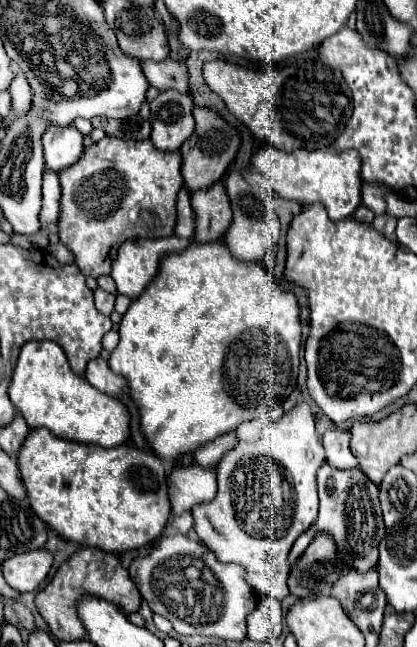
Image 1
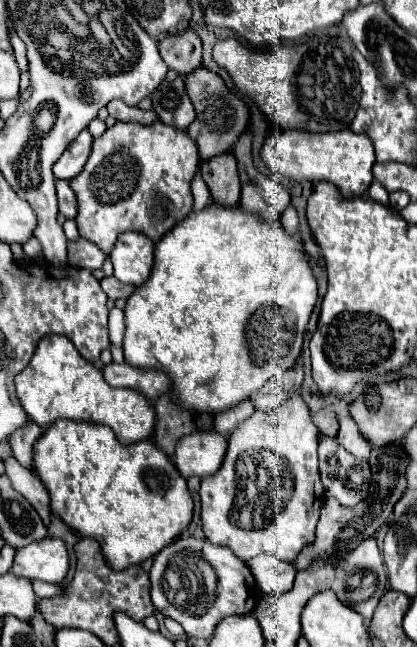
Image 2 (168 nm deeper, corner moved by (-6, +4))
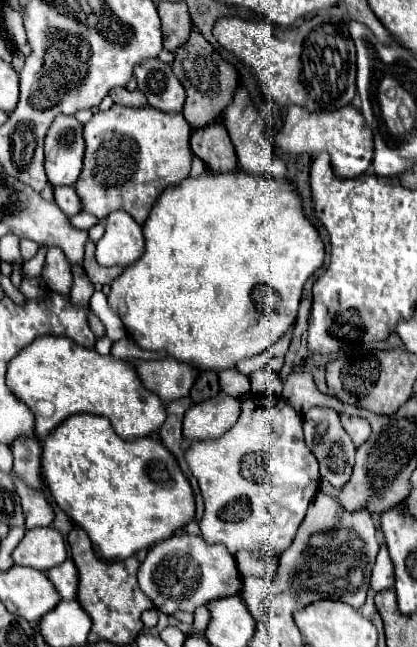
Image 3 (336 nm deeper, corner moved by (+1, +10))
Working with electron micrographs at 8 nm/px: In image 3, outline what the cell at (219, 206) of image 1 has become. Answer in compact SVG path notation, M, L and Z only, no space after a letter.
M221 119L191 133L191 149L211 171L235 171L237 153Z

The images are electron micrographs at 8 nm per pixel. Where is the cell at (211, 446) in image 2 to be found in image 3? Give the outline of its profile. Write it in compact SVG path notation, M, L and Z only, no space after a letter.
M219 393L199 405L193 405L185 413L183 435L189 441L217 439L237 421L239 415L241 401L237 401L235 397L225 397L225 393Z

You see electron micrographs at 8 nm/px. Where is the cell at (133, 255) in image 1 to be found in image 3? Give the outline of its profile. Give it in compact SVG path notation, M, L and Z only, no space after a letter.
M113 211L105 219L105 233L97 241L95 259L101 265L127 267L143 253L141 225L125 211Z

